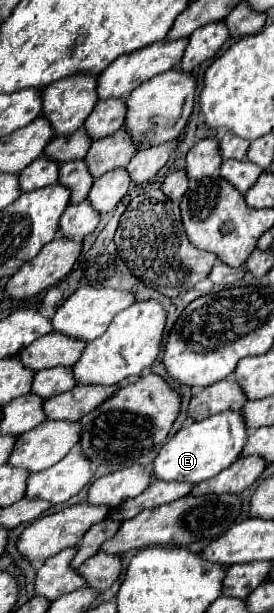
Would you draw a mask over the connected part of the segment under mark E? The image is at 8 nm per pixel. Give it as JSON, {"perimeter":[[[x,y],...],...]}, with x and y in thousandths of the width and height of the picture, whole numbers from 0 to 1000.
{"perimeter":[[[876,672],[781,675],[766,682],[657,698],[620,718],[606,718],[562,750],[555,773],[569,783],[723,790],[737,783],[781,780],[796,770],[869,750],[883,724],[898,724],[898,695]]]}

